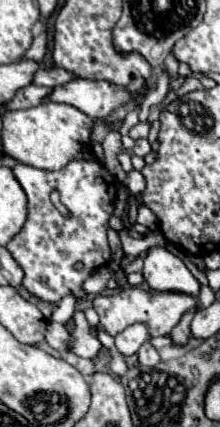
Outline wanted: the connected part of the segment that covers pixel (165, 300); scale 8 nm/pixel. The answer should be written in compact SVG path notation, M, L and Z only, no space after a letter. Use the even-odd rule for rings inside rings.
M124 288L120 294L114 296L98 296L94 298L94 310L100 314L102 328L116 336L124 328L128 328L134 322L142 322L148 326L150 336L166 336L176 322L182 318L184 312L198 306L198 298L192 294L180 294L180 292L148 292L142 288Z

